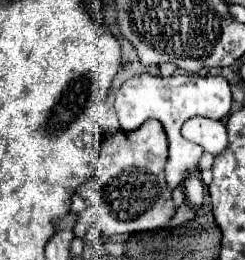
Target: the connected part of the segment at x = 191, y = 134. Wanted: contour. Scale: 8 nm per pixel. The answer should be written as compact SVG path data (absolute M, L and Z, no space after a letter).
M191 118L183 124L183 136L195 144L199 144L205 152L217 156L229 146L229 134L223 122L209 118Z

